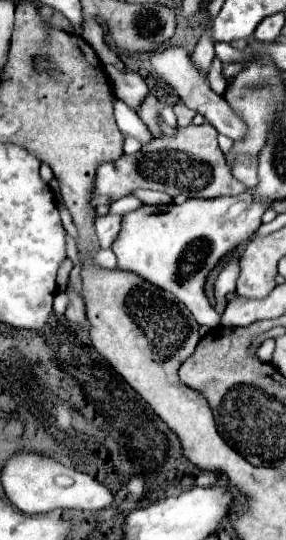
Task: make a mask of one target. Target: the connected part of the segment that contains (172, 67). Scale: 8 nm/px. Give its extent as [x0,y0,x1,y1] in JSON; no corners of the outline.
[149,45,247,141]

